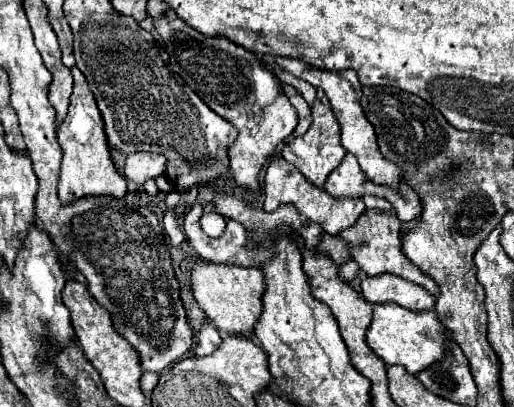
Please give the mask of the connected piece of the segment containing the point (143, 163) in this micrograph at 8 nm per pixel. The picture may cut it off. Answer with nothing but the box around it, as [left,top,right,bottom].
[124,152,166,184]

